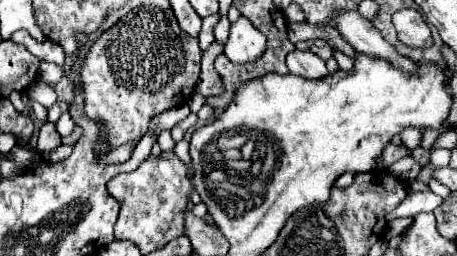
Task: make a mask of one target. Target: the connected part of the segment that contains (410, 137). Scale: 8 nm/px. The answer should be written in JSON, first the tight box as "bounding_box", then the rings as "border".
{"bounding_box":[401,129,421,149],"border":[[[405,129],[405,133],[401,133],[401,139],[403,139],[405,147],[415,149],[421,145],[421,131],[419,129]]]}

